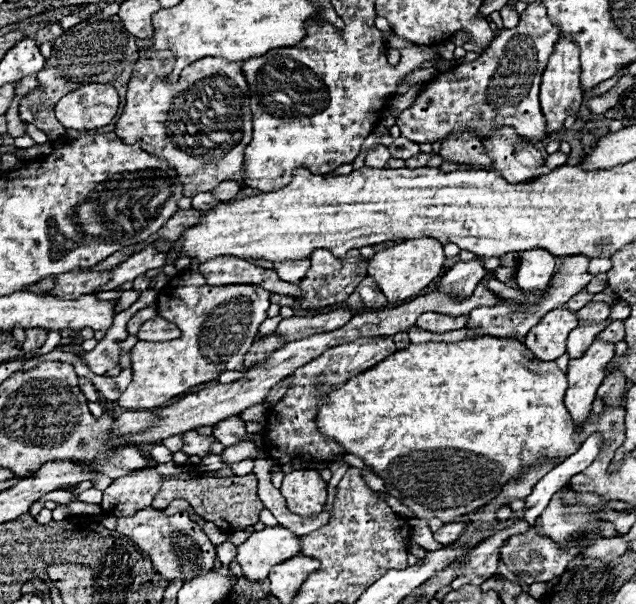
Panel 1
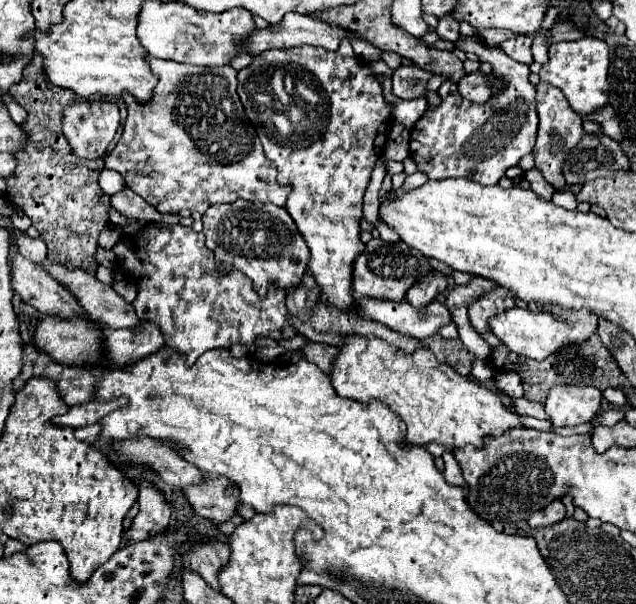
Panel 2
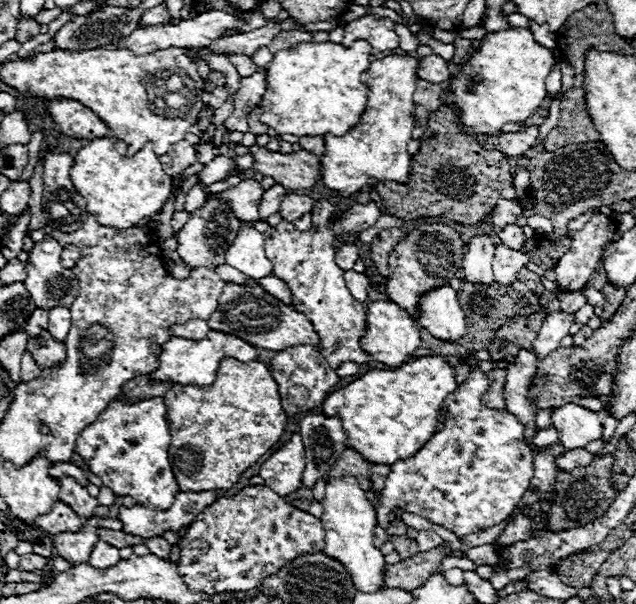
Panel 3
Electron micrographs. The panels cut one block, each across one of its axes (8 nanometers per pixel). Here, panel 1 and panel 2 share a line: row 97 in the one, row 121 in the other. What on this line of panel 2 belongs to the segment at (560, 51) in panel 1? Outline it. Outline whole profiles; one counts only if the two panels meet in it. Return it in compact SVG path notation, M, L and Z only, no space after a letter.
M540 82L536 86L538 94L536 94L536 102L538 102L538 116L540 116L540 126L538 126L538 138L536 138L536 146L534 146L534 162L536 168L542 172L542 176L556 188L562 190L564 188L564 178L562 178L562 162L568 154L568 150L572 150L578 142L580 136L584 134L582 128L582 116L578 116L570 104L566 102L566 96L550 86L548 82Z

